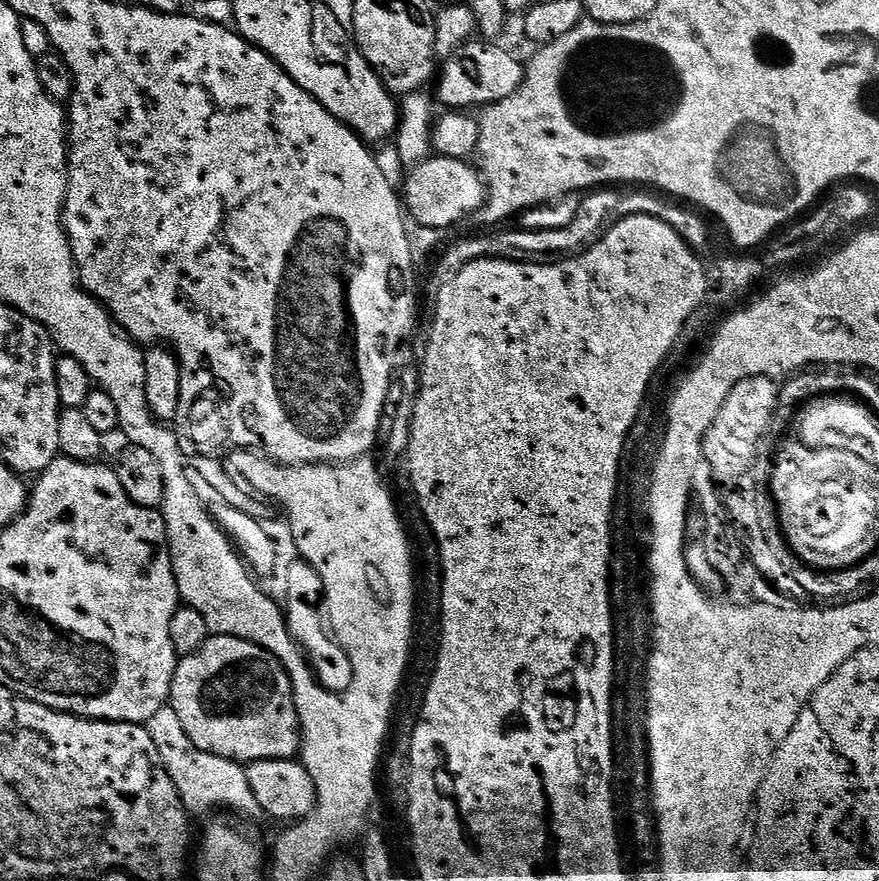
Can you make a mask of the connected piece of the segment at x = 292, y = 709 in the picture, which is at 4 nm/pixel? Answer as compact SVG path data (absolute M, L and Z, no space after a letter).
M213 635L194 654L183 657L172 678L170 707L174 714L178 714L178 722L182 722L182 730L186 730L190 742L206 754L237 762L295 757L297 745L296 748L292 745L291 738L284 731L289 728L299 733L301 727L296 715L296 697L290 692L288 672L280 664L283 664L281 657L260 645L232 636Z

